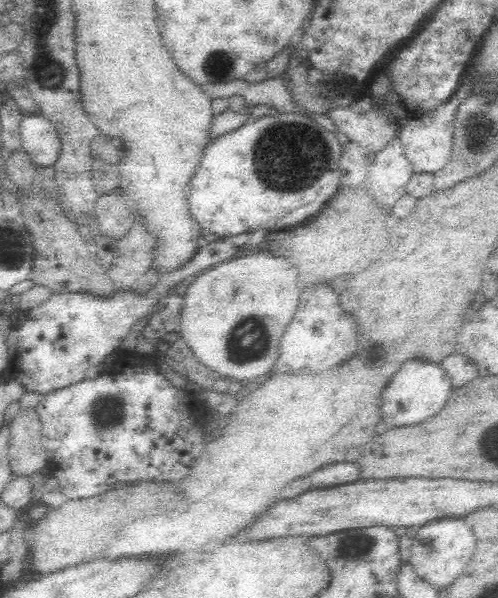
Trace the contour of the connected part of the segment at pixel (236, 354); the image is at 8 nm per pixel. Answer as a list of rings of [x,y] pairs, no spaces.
[[[249,254],[225,262],[197,276],[187,288],[180,318],[181,336],[195,358],[224,381],[248,382],[269,372],[279,356],[277,326],[283,318],[285,332],[299,306],[299,290],[289,288],[293,288],[293,272],[275,256]]]

